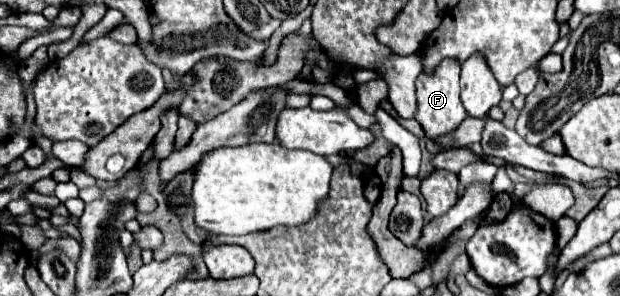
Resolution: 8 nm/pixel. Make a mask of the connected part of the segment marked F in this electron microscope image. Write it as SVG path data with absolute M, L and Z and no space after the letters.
M441 62L435 74L421 74L417 78L417 114L415 120L421 124L425 138L437 140L445 134L457 130L457 126L467 118L459 98L459 70L457 62Z

